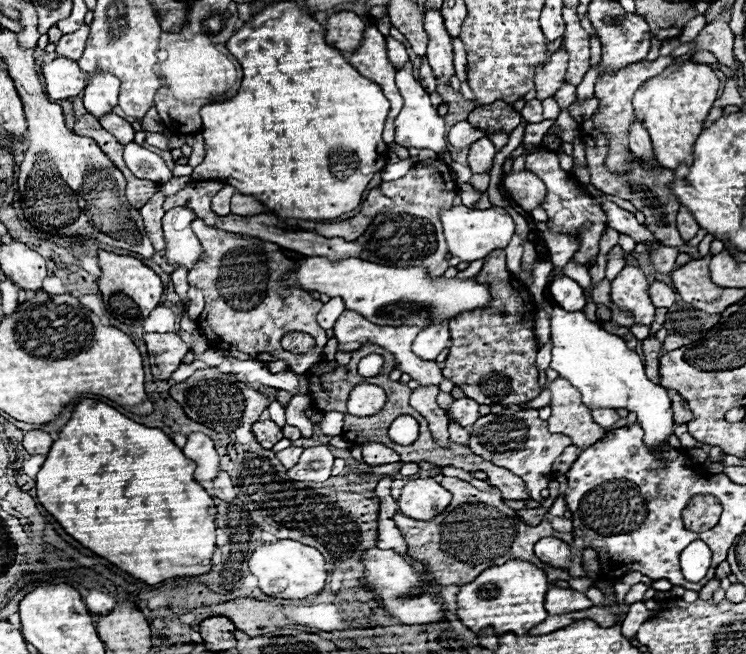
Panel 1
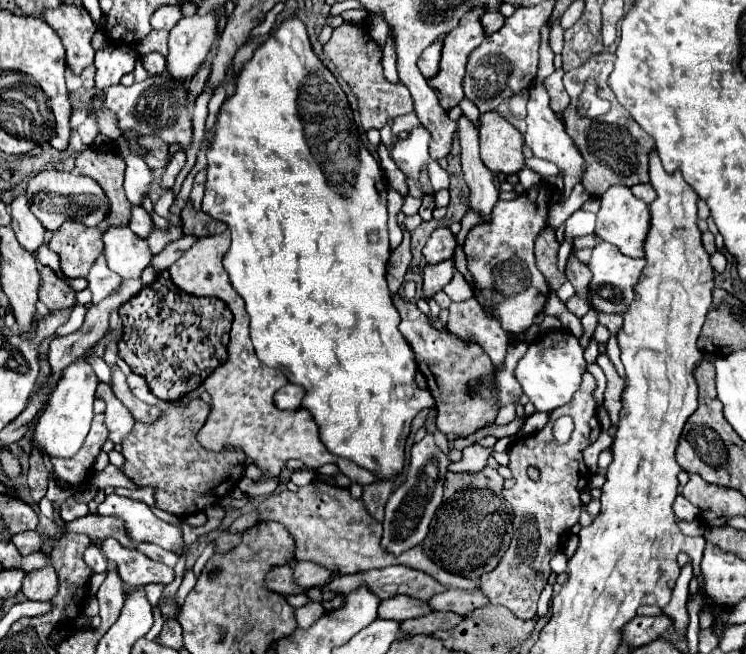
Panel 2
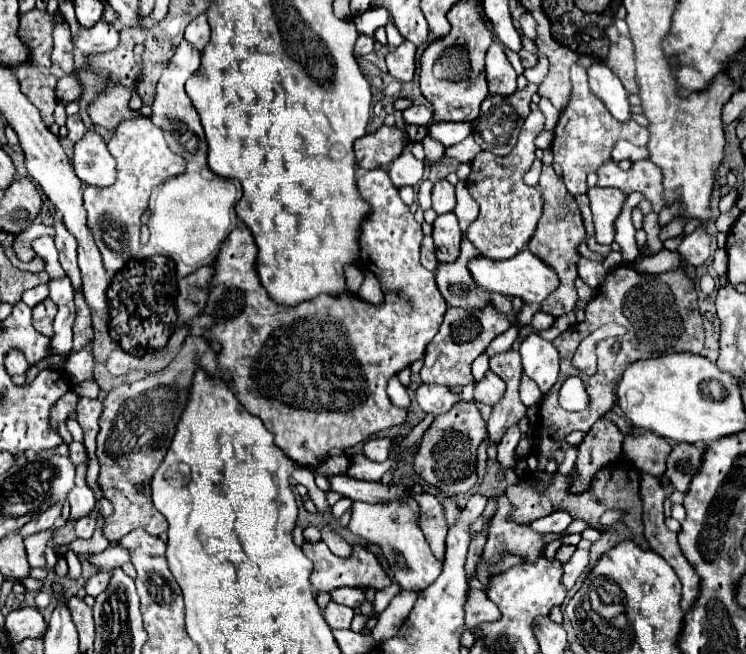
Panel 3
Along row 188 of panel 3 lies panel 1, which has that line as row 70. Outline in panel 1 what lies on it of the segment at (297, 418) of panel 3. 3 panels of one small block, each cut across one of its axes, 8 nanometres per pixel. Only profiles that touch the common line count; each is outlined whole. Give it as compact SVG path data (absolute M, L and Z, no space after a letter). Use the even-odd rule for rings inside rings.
M364 18L366 30L364 30L364 38L362 44L350 54L348 62L366 78L374 80L384 96L390 100L390 112L386 118L386 126L384 126L384 142L392 144L394 142L394 118L398 116L398 112L402 110L402 96L396 88L394 76L396 76L396 68L394 64L388 60L388 52L386 52L386 38L380 34L380 30L376 28L374 20Z

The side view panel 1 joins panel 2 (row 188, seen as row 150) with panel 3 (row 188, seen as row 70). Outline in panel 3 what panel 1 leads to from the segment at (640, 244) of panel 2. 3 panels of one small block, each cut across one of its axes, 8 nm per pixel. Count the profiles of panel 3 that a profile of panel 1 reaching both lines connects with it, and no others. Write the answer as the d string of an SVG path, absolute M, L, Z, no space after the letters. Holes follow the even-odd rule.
M610 160L598 168L598 186L612 186L622 190L624 194L640 192L652 204L654 212L660 212L664 208L662 172L650 160L638 160L628 170L620 170L618 164Z

